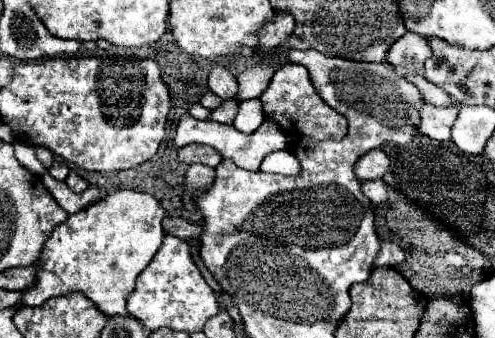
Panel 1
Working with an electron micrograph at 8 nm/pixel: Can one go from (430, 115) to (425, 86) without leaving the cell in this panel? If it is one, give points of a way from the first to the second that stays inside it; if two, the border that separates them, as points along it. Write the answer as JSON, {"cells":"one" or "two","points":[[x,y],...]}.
{"cells":"two","points":[[426,104],[438,106],[441,108],[450,108],[454,106],[454,103]]}

